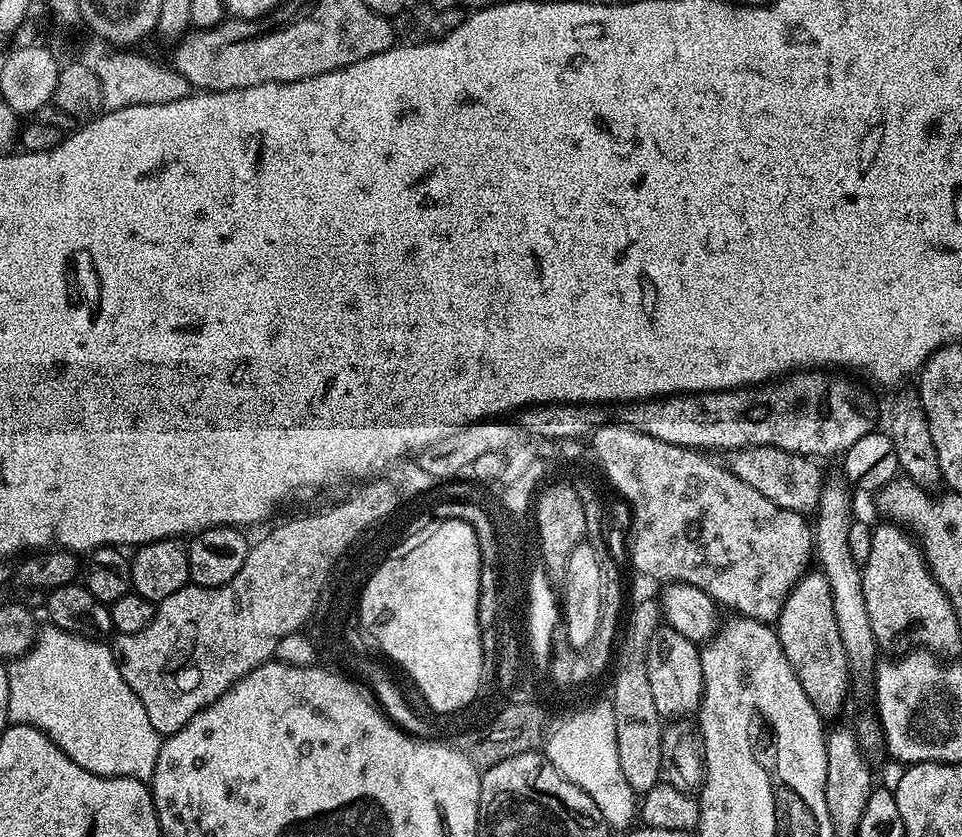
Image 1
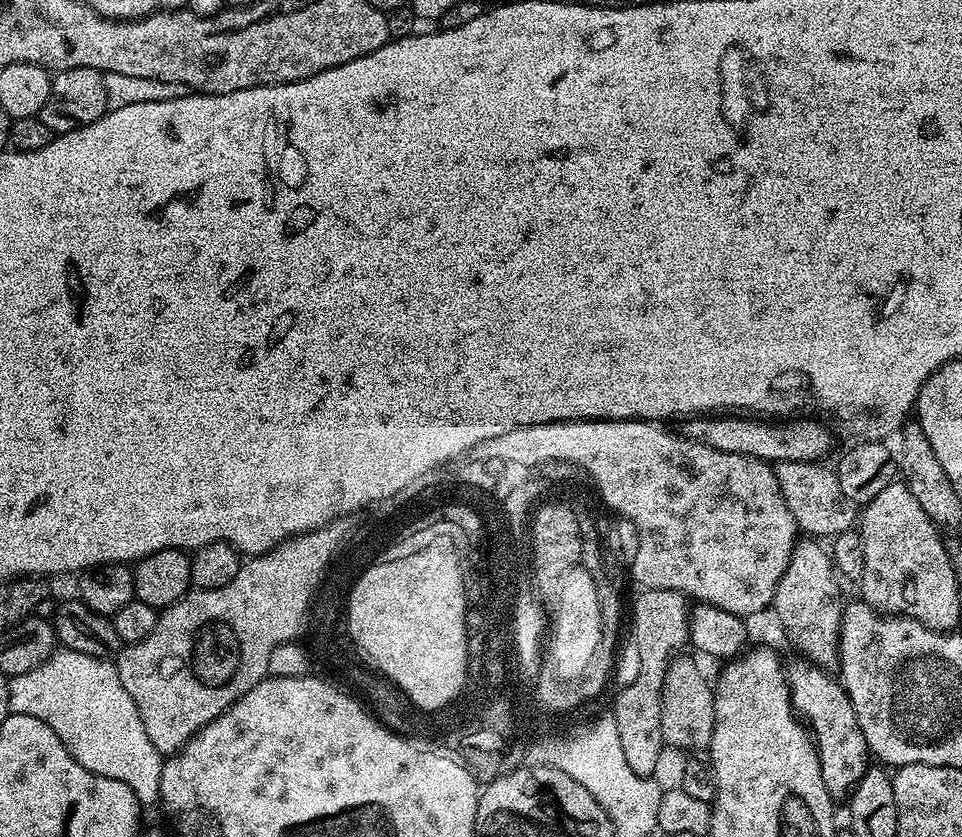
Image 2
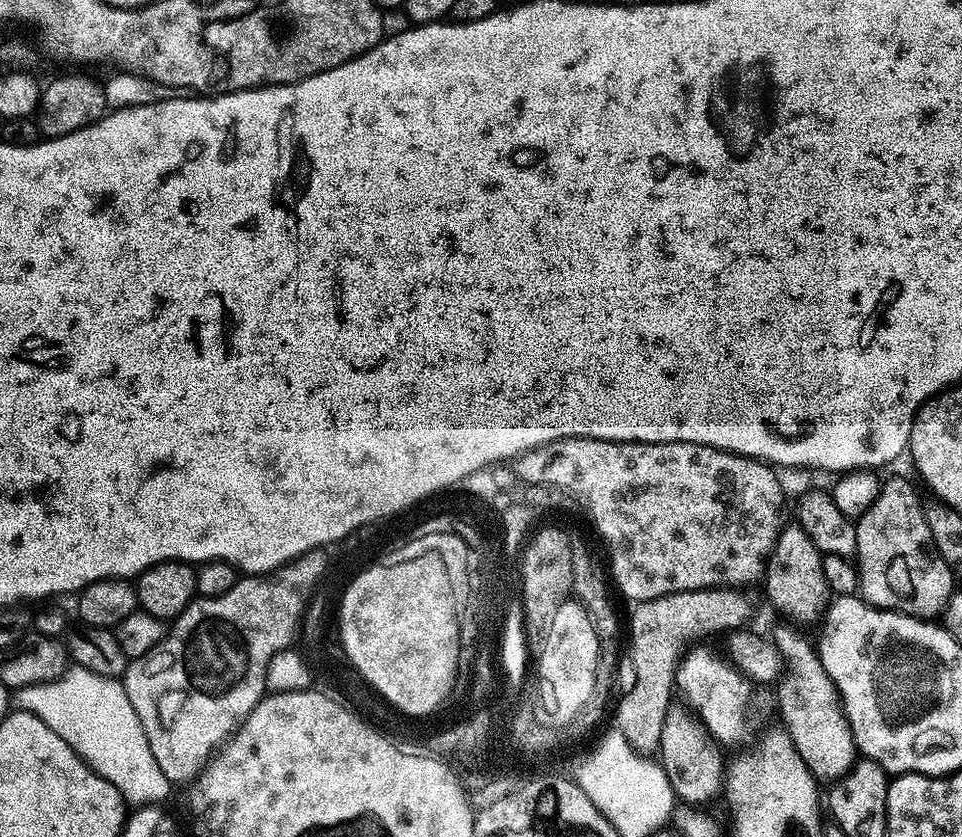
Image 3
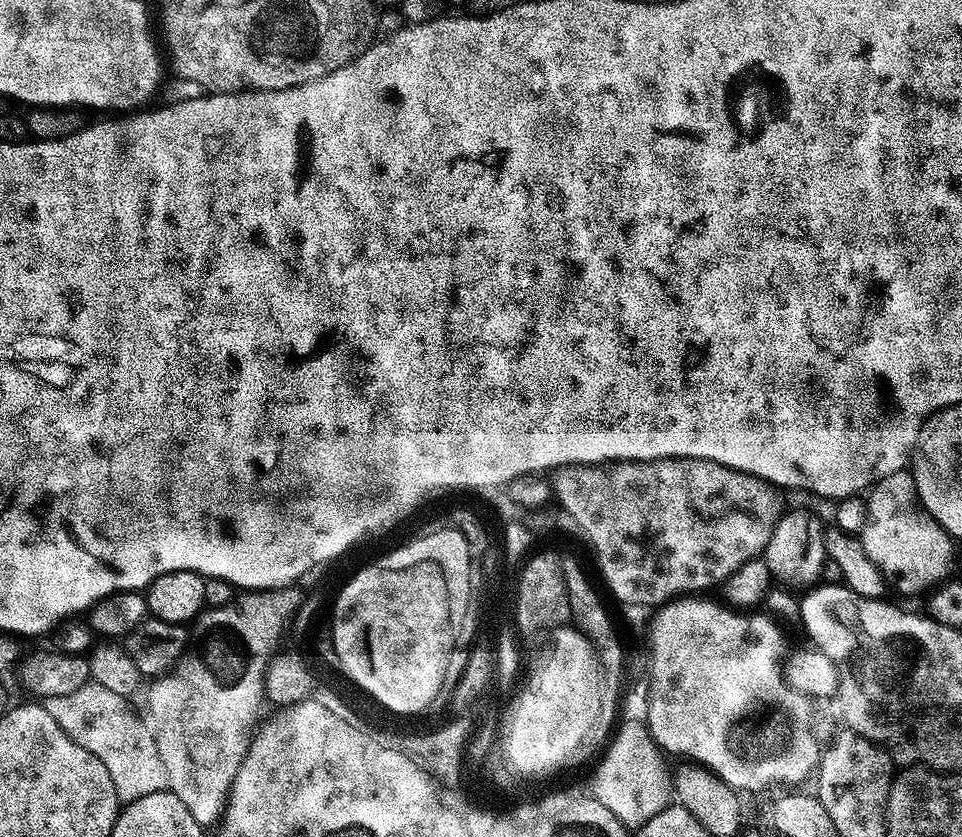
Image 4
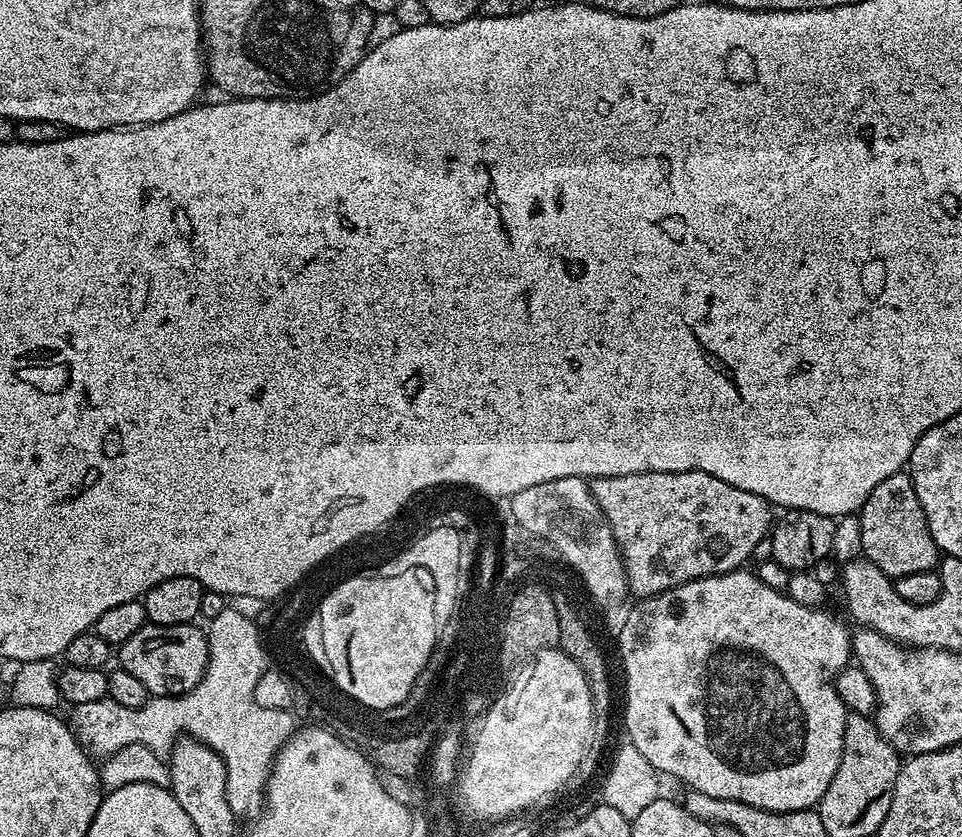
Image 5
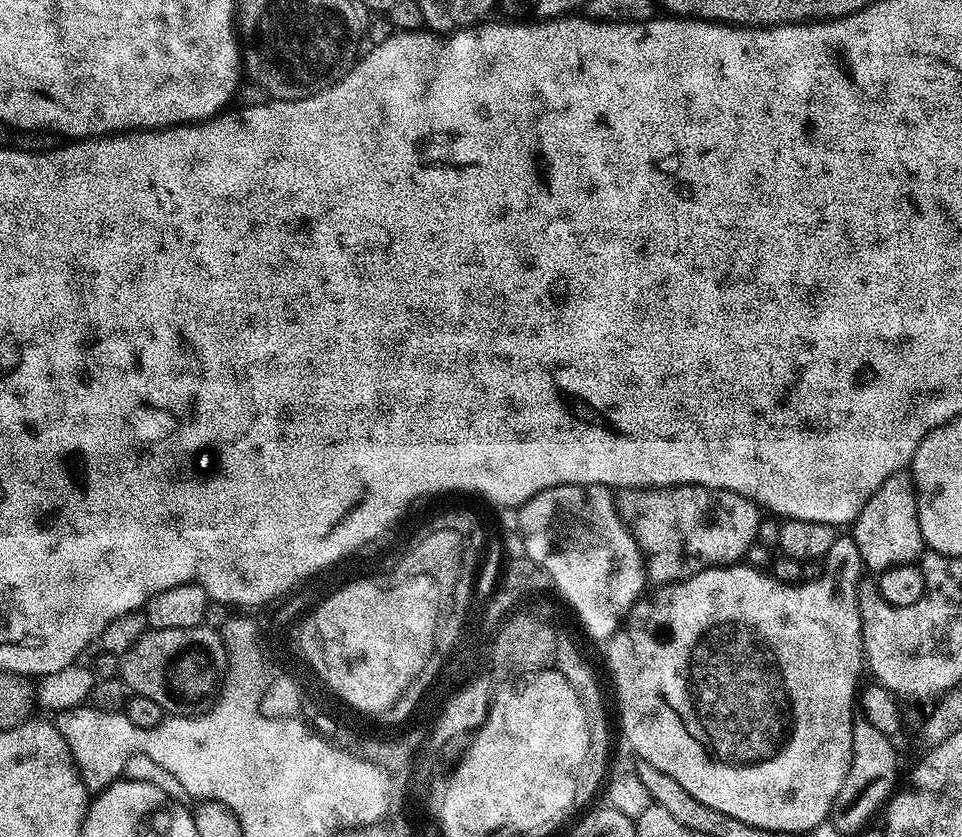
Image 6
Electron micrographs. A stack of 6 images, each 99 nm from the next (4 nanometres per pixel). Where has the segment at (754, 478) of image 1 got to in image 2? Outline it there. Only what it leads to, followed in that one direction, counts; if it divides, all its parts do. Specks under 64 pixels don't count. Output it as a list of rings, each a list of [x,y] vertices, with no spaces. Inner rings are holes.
[[[786,461],[777,463],[774,473],[788,512],[794,514],[797,529],[812,538],[835,538],[853,531],[858,512],[842,494],[842,486],[838,486],[835,471],[831,467],[819,466],[816,462]]]

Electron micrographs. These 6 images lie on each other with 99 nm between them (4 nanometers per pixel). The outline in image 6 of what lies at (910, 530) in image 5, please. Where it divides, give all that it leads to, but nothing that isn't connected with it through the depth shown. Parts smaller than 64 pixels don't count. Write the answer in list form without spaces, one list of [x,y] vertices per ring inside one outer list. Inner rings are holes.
[[[907,471],[895,472],[862,506],[850,528],[850,535],[856,541],[864,559],[865,569],[879,574],[893,568],[919,561],[926,545],[918,522],[916,505],[916,482]]]

